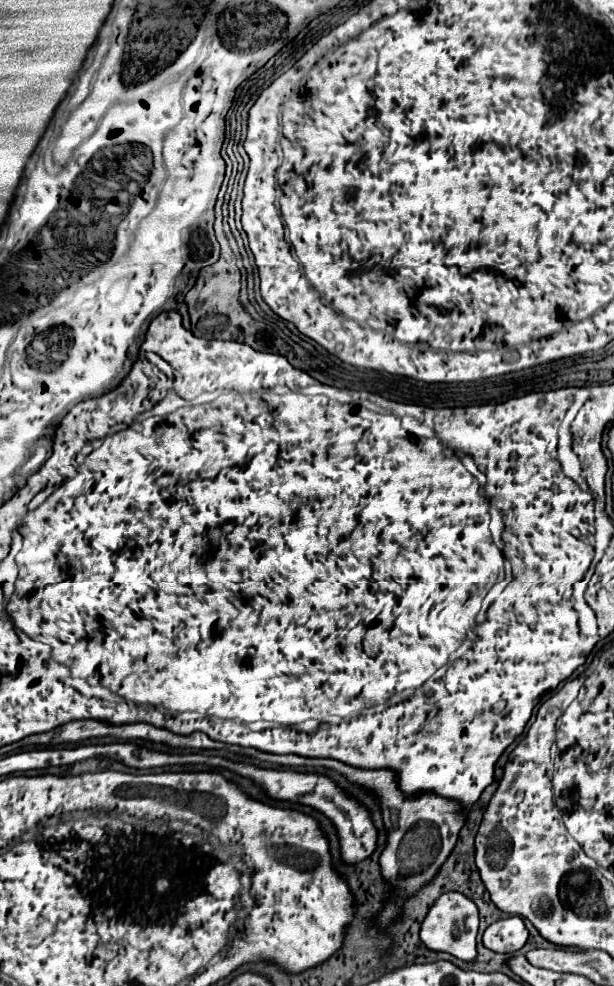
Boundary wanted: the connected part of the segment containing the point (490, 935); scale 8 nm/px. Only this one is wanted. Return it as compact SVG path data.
M511 916L491 924L483 934L483 944L497 954L513 954L525 946L527 938L529 932L523 924L523 918Z

